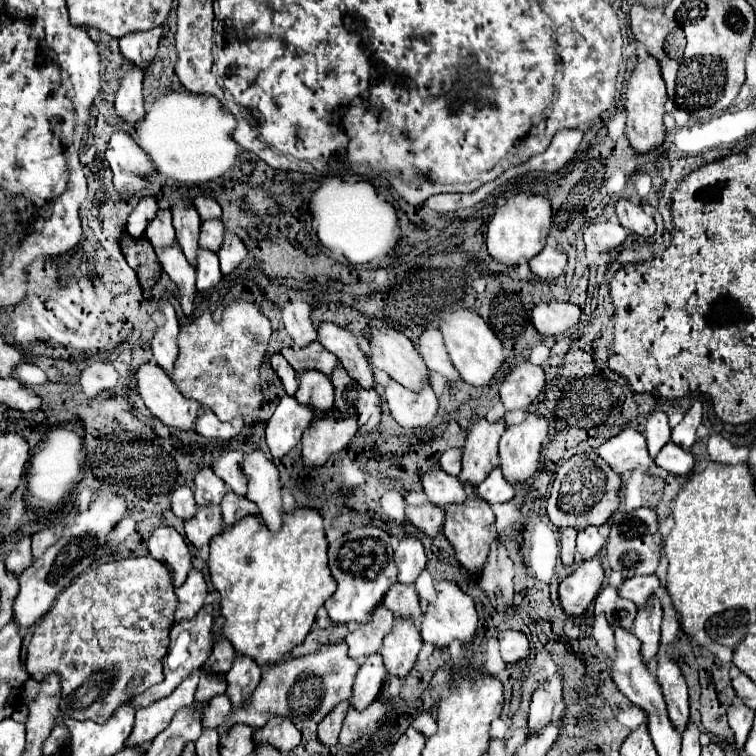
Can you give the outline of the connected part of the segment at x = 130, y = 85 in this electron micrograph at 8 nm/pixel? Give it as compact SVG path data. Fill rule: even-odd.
M132 65L132 69L124 75L120 89L116 93L116 113L128 123L136 123L144 117L142 77L144 77L144 69Z

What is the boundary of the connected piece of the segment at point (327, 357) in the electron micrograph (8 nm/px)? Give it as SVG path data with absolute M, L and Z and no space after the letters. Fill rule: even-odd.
M316 341L314 343L308 343L306 347L300 347L300 349L294 349L294 347L286 347L280 351L288 363L296 369L296 371L306 371L306 369L318 369L326 375L332 373L332 369L336 367L336 357L332 353L328 353L322 345L318 345Z

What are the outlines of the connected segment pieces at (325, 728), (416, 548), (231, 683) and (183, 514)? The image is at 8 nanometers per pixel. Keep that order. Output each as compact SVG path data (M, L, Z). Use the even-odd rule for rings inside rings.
M342 701L340 707L332 709L332 713L328 713L328 717L324 717L324 721L318 723L318 739L320 739L320 743L324 743L328 747L336 745L338 733L340 733L340 727L342 727L342 721L346 717L348 707L350 707L350 703Z
M406 533L398 543L394 561L400 571L398 579L402 583L414 583L416 577L420 575L420 571L426 567L426 553L424 553L420 539L412 533Z
M238 655L234 659L232 669L226 673L226 683L228 683L226 693L230 695L232 707L238 707L258 687L258 683L260 683L260 665L254 663L254 659L248 657L248 655Z
M180 485L180 487L174 489L174 493L172 493L172 511L180 519L190 519L196 513L194 493L188 485Z

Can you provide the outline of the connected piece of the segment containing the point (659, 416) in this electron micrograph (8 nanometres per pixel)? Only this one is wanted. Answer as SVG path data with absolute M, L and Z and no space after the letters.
M652 411L648 415L644 437L648 441L650 457L656 457L656 453L670 441L670 425L666 421L666 413L664 411Z

